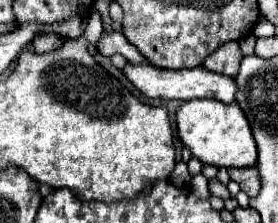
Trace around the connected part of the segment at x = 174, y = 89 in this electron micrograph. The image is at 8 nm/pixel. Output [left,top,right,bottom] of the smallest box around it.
[124,64,236,102]

